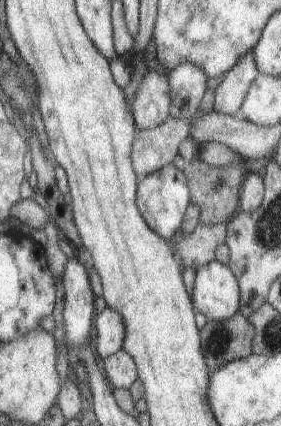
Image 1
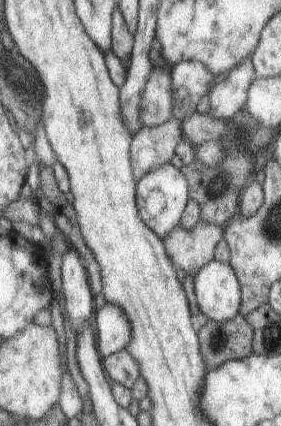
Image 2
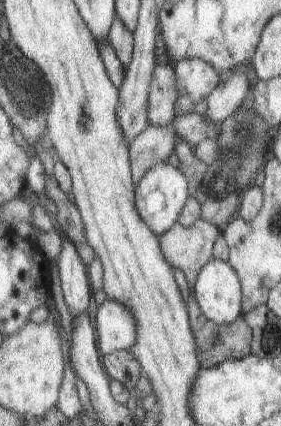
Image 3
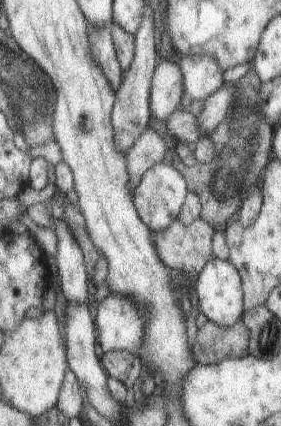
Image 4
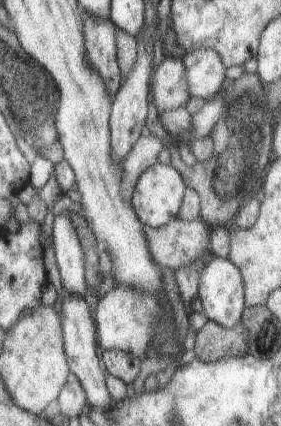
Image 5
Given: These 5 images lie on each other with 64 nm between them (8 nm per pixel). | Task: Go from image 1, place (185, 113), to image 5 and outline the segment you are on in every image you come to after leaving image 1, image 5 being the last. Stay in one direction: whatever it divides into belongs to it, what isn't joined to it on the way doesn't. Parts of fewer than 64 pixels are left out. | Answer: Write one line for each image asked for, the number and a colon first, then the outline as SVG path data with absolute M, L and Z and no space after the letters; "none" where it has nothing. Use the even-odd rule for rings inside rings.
2: M187 60L173 66L173 94L175 94L175 108L181 108L177 112L179 118L187 118L195 114L195 106L201 96L211 92L211 82L215 74L211 68L199 60Z
3: M203 58L179 60L173 64L173 68L177 74L179 96L185 100L189 108L195 106L201 98L211 96L211 92L221 84L215 66Z
4: M205 54L183 56L179 66L183 72L183 86L185 86L187 102L207 100L225 84L221 76L223 68L215 56L205 56Z
5: M201 48L195 52L187 52L183 58L183 64L187 66L187 78L189 78L189 90L191 96L211 100L219 94L219 90L225 84L225 70L223 58L217 50Z

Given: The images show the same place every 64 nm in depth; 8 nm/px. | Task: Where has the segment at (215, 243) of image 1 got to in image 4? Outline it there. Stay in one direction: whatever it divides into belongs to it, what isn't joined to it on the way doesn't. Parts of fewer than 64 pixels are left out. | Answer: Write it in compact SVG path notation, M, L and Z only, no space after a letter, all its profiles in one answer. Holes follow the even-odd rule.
M201 216L197 220L193 220L191 224L187 224L187 226L181 220L175 220L169 230L155 232L155 242L157 242L157 248L159 248L159 256L165 260L165 264L169 264L179 274L189 274L189 278L193 280L189 284L189 290L187 290L189 296L185 296L185 302L193 302L197 298L195 278L205 268L209 258L213 258L213 236L215 236L215 232L217 232L217 226L209 224Z

